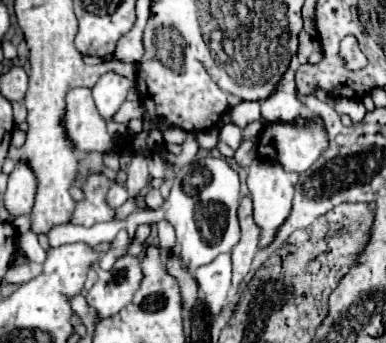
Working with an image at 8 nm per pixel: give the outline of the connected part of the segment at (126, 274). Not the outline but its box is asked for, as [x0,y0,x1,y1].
[86,254,142,318]

